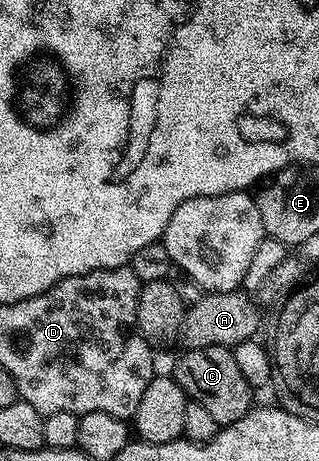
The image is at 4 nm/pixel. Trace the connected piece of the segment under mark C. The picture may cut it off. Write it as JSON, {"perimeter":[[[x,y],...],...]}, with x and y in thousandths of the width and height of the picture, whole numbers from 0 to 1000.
{"perimeter":[[[712,748],[683,753],[633,753],[630,757],[577,757],[564,785],[552,792],[545,816],[571,848],[599,868],[633,874],[646,892],[690,924],[730,922],[796,885],[796,848],[784,831],[759,813],[746,787],[734,787],[734,770]]]}

